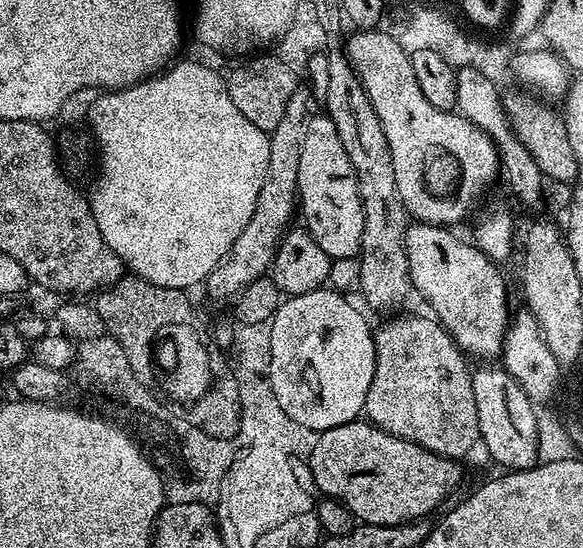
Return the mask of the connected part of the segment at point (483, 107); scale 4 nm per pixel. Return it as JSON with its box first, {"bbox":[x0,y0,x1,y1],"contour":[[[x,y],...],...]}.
{"bbox":[456,67,546,206],"contour":[[[464,67],[457,69],[456,96],[457,113],[466,118],[470,123],[476,124],[493,141],[499,154],[499,167],[503,177],[510,186],[515,198],[528,206],[536,205],[542,198],[546,178],[539,165],[532,159],[531,153],[524,148],[524,144],[515,136],[514,129],[510,124],[510,118],[506,114],[505,101],[498,92],[499,85],[483,76],[474,68]]]}

